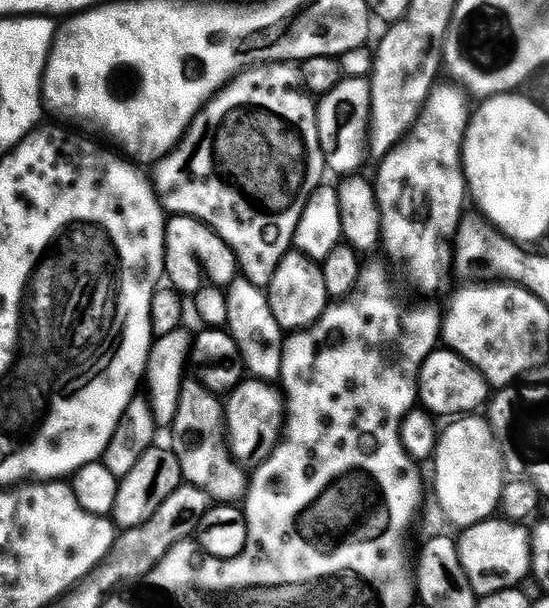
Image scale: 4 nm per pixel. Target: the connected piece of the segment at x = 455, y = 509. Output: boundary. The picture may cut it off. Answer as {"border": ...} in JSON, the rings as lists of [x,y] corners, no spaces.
{"border":[[[460,417],[438,435],[434,464],[436,463],[436,499],[440,502],[440,511],[456,526],[456,529],[473,527],[484,523],[497,514],[506,482],[506,459],[492,433],[492,423],[487,418]]]}

